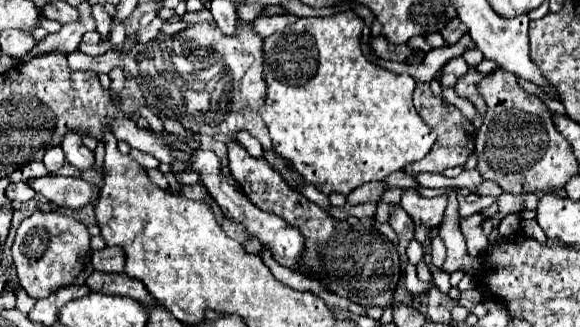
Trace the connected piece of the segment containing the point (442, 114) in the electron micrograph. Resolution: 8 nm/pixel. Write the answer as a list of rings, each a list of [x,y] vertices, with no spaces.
[[[418,83],[416,85],[416,91],[414,91],[414,107],[416,111],[420,113],[420,117],[436,131],[438,139],[432,147],[432,151],[422,159],[422,161],[416,161],[408,167],[408,173],[414,175],[414,173],[442,173],[444,169],[448,167],[458,167],[458,165],[464,165],[470,157],[470,139],[472,139],[472,145],[474,145],[474,125],[472,121],[468,121],[460,109],[456,109],[454,105],[448,105],[444,101],[442,95],[434,95],[430,91],[430,85],[428,83]]]

